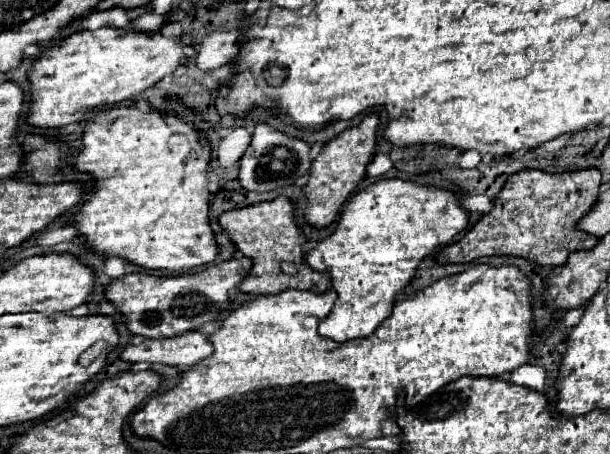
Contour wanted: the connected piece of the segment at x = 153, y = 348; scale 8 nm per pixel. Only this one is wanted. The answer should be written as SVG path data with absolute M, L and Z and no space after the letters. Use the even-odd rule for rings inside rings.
M187 331L177 337L163 337L163 339L145 339L137 345L127 345L119 359L127 363L163 363L179 369L187 369L201 359L209 357L213 347L203 333Z

